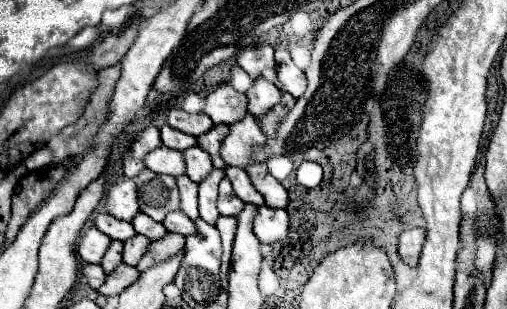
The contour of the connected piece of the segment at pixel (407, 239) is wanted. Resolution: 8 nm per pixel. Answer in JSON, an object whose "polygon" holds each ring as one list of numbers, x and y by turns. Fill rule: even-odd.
{"polygon":[[408,228,400,234,400,244,398,244,398,254,408,266,416,266,422,246,426,240,426,230,424,228]]}

